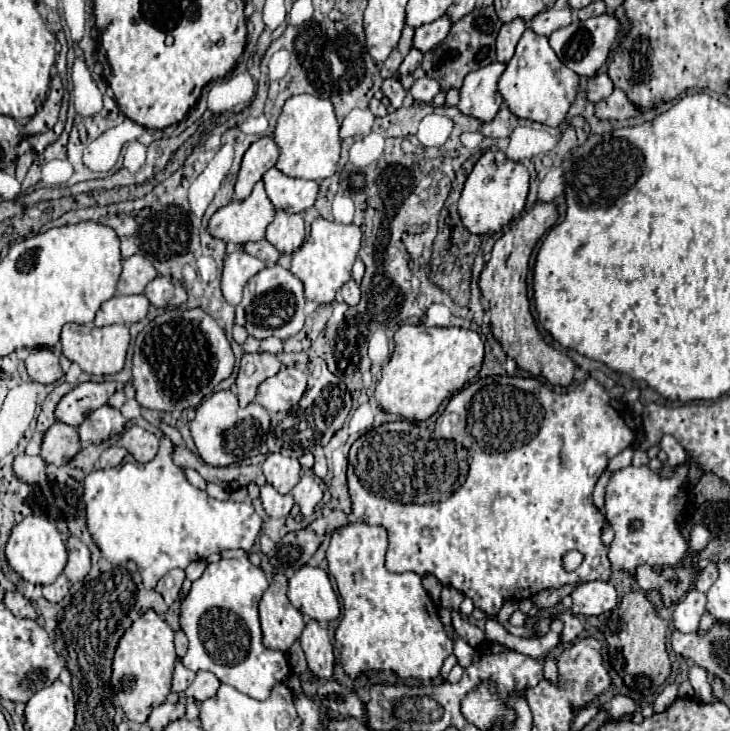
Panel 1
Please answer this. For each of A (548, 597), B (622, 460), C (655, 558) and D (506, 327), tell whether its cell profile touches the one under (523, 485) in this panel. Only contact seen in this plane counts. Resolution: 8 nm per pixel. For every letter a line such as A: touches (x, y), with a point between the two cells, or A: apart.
A: touches (554, 588)
B: touches (616, 455)
C: touches (609, 558)
D: touches (549, 384)

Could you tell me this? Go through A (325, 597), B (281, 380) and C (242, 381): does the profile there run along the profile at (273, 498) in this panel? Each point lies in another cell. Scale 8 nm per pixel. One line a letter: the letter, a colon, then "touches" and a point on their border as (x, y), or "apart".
A: apart
B: apart
C: apart

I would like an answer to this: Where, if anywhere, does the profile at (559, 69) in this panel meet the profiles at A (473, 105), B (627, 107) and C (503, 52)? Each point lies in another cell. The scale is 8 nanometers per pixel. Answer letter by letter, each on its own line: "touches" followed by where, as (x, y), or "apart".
A: touches (497, 83)
B: apart
C: touches (516, 45)

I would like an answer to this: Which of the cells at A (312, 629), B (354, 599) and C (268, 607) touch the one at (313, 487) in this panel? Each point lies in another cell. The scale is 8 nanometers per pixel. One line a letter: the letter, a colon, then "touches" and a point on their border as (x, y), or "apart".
A: apart
B: apart
C: apart

